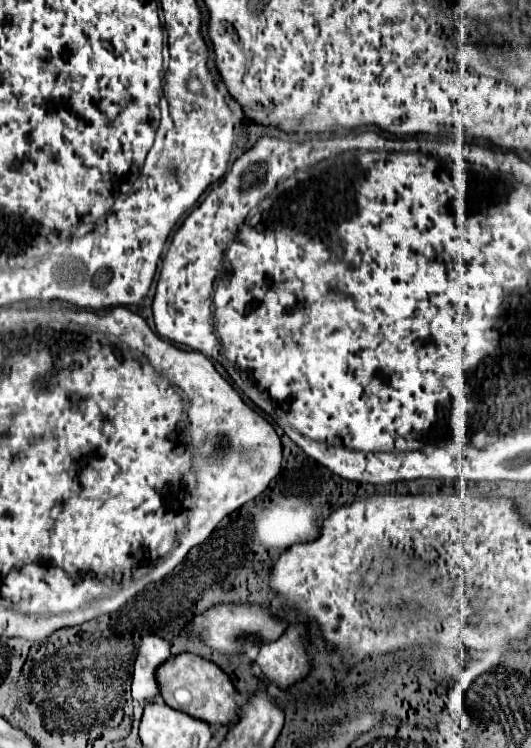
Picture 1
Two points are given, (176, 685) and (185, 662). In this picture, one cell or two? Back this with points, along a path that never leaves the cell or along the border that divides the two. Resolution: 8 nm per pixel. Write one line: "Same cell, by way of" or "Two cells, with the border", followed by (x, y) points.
Same cell, by way of (183, 673)

